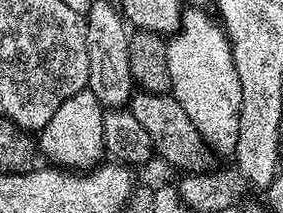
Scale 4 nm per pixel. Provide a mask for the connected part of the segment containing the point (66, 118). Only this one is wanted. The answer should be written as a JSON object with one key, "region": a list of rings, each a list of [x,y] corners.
{"region":[[[85,87],[79,94],[71,94],[55,114],[51,122],[39,133],[39,152],[50,165],[66,170],[88,170],[102,163],[105,156],[103,146],[103,118],[105,112],[99,98],[91,89]]]}

